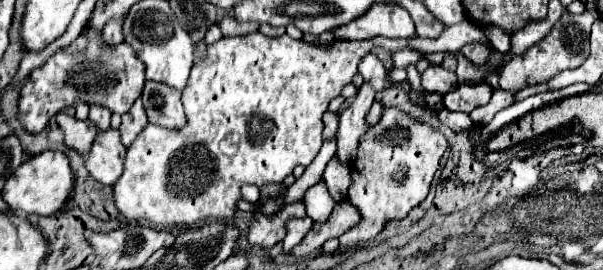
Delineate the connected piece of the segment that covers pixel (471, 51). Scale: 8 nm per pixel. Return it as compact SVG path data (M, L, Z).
M473 42L473 44L465 44L459 52L461 52L467 60L471 60L475 66L485 64L485 60L487 60L487 56L489 56L489 48L483 46L483 44L477 44L477 42Z

